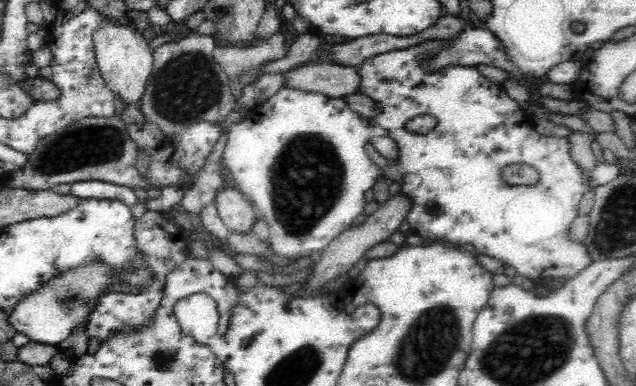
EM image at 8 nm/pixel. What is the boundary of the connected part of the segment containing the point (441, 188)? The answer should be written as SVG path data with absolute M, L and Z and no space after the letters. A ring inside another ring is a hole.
M448 39L431 40L412 48L393 50L372 57L356 67L356 70L360 72L360 91L358 92L370 96L370 98L374 100L376 108L378 108L378 113L372 115L372 117L368 117L368 122L370 122L370 125L380 125L380 128L384 128L384 130L388 132L388 136L392 136L394 141L396 141L396 146L398 146L398 159L395 161L387 161L380 153L378 155L372 155L371 159L376 162L376 165L384 169L384 173L387 173L386 179L388 179L389 183L393 181L401 183L402 190L400 195L410 196L410 200L412 200L412 207L410 207L410 211L408 211L404 222L405 228L415 235L420 235L420 237L430 237L437 241L443 241L451 246L471 243L474 245L475 254L489 255L497 260L501 259L504 261L504 265L514 267L516 273L526 275L530 280L539 283L541 287L543 287L544 283L557 280L558 278L564 278L564 281L571 280L571 277L574 277L580 272L580 269L584 269L593 262L593 259L586 251L585 244L574 243L569 238L570 226L579 216L580 199L582 199L593 186L600 186L612 181L619 174L618 167L616 164L597 161L591 171L591 176L588 176L588 174L572 160L572 156L570 156L570 140L568 140L568 138L560 137L560 139L556 139L556 137L546 136L536 132L536 130L534 130L534 121L530 121L530 119L526 117L526 111L520 108L518 103L506 94L504 83L496 83L496 81L488 80L488 77L484 76L484 73L480 73L480 70L474 68L474 66L448 65L448 67L440 69L440 89L430 89L430 76L434 76L434 73L424 73L423 69L421 69L421 61L429 57L436 57L439 48L446 49L449 45L452 45L452 41ZM418 115L430 115L430 117L434 117L437 121L437 125L432 131L426 134L416 134L415 132L406 130L406 123L408 123L410 119L418 117ZM515 163L528 164L533 167L537 175L539 175L539 180L536 181L536 185L516 188L503 180L501 169Z

